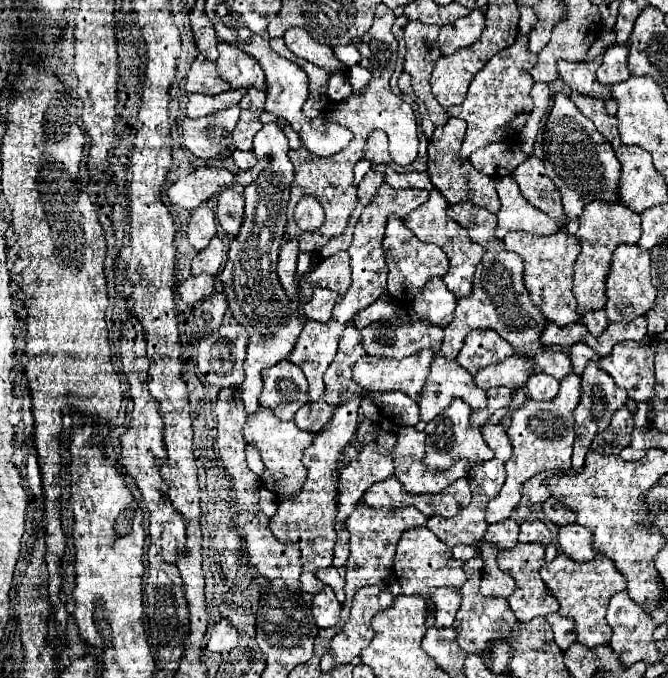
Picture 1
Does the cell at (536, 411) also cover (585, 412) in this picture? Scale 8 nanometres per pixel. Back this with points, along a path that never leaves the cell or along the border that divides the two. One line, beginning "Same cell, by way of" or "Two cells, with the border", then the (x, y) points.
Two cells, with the border (572, 469), (571, 457), (573, 454), (573, 445), (575, 442), (575, 420), (573, 411), (576, 409), (576, 406), (578, 406), (581, 400), (581, 376)

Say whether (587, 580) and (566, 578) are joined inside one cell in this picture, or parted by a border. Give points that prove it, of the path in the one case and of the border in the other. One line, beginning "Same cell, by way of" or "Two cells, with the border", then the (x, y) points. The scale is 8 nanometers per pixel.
Same cell, by way of (575, 583)

